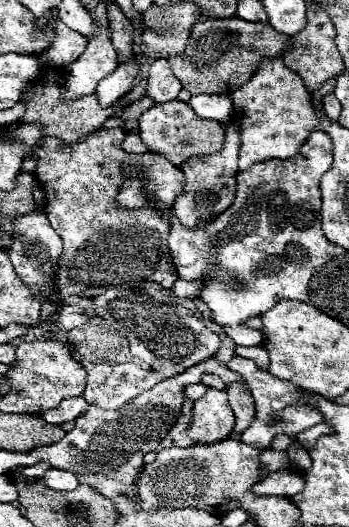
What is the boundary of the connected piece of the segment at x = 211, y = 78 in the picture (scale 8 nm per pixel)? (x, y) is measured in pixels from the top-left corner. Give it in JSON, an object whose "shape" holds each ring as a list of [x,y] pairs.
{"shape":[[[240,17],[204,19],[204,21],[194,25],[194,31],[192,31],[192,37],[188,41],[188,47],[186,47],[184,55],[170,57],[168,63],[170,63],[172,71],[174,71],[174,75],[180,79],[182,87],[190,95],[202,95],[202,93],[204,95],[230,95],[230,93],[234,93],[240,85],[244,85],[256,73],[256,69],[258,69],[262,59],[266,59],[266,57],[274,59],[288,45],[290,45],[290,37],[286,37],[284,33],[278,33],[268,23],[250,23],[250,21],[244,21]]]}

